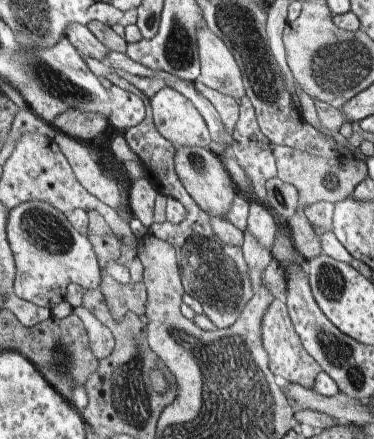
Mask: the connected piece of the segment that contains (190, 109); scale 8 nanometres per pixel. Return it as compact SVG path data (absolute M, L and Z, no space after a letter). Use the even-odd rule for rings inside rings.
M166 86L156 92L152 98L147 98L147 103L153 113L154 124L158 132L170 141L176 149L182 148L182 146L210 148L212 142L209 128L196 106L186 96L182 96L174 88Z

